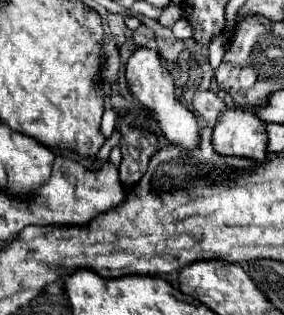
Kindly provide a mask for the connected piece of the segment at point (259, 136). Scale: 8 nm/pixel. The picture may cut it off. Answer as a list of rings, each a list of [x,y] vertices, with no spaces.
[[[227,108],[221,112],[213,128],[213,148],[219,156],[239,156],[249,160],[265,160],[267,132],[251,110]]]

